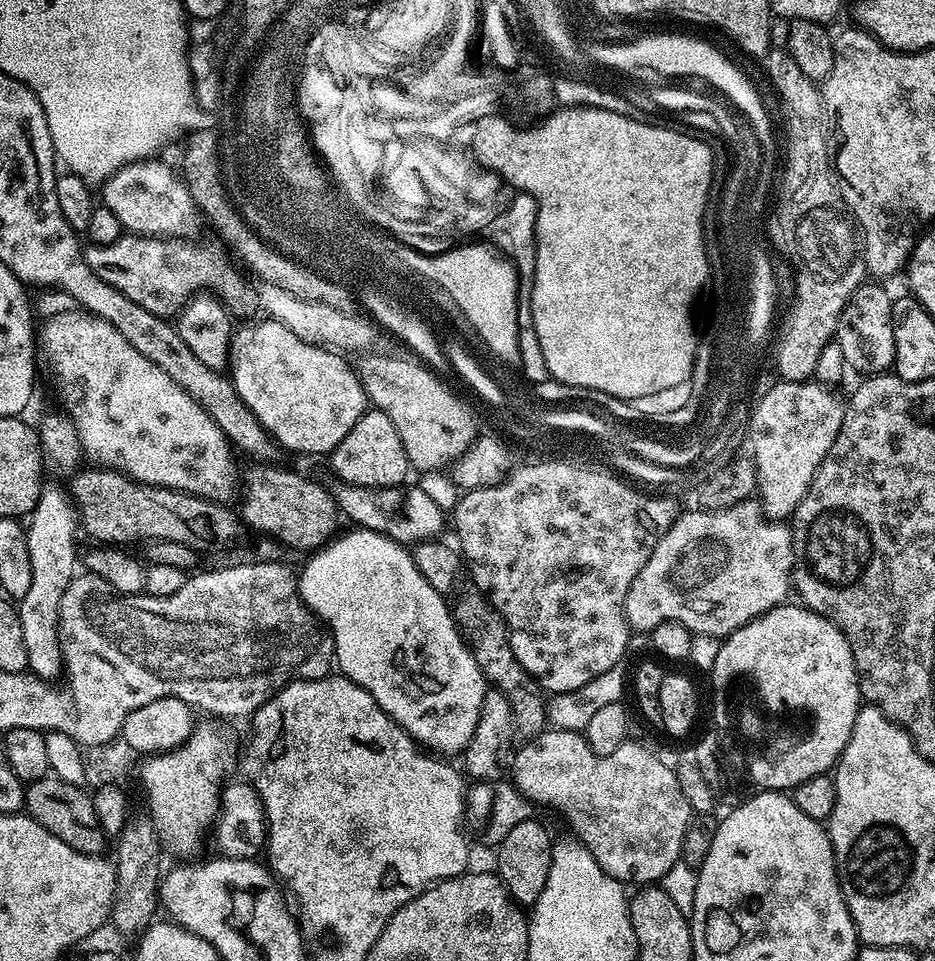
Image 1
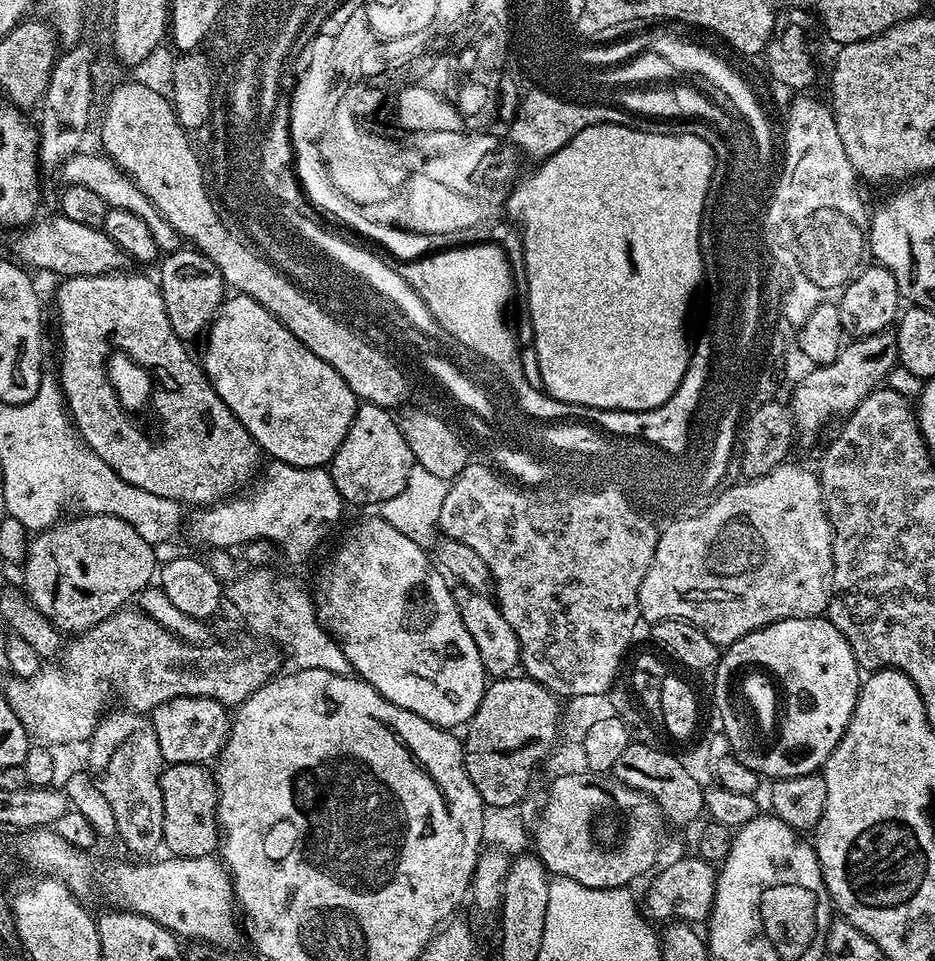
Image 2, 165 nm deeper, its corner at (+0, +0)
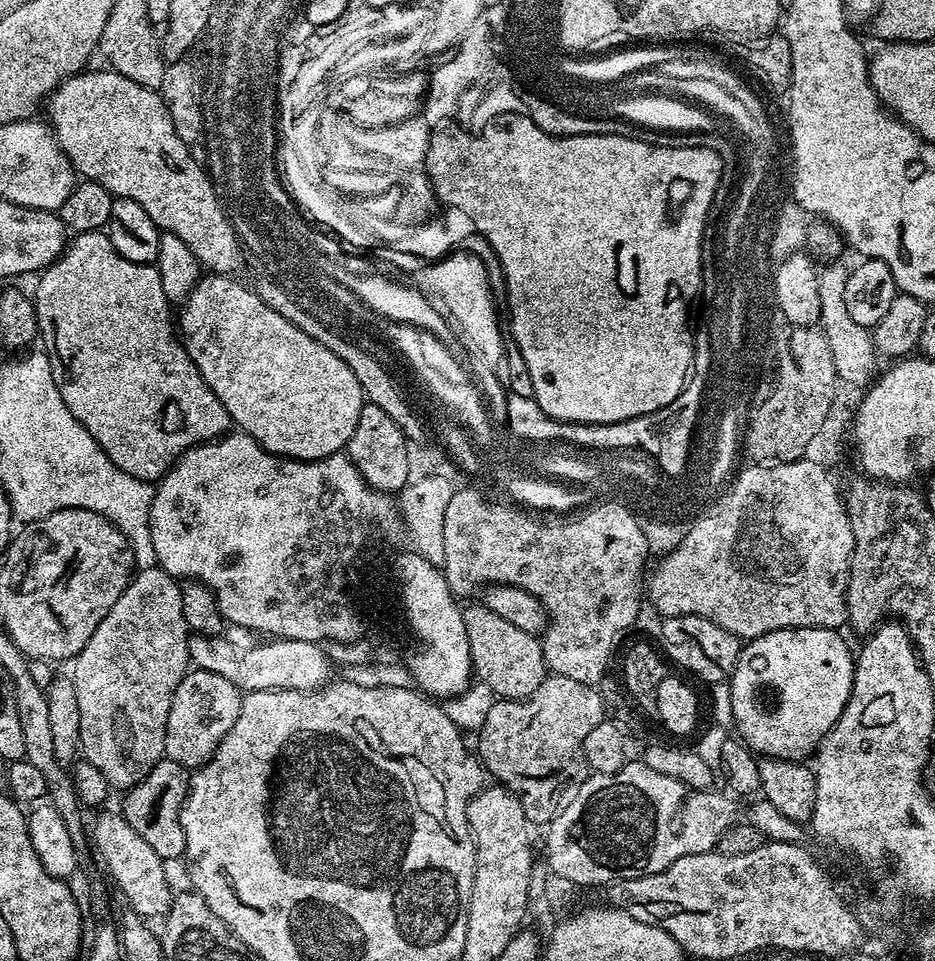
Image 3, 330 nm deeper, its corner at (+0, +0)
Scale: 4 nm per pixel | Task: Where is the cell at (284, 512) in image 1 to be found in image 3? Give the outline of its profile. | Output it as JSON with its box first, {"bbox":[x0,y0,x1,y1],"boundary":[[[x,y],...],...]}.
{"bbox":[36,231,233,482],"boundary":[[[107,231],[82,232],[71,237],[70,243],[49,268],[39,273],[36,284],[36,327],[39,339],[44,339],[43,351],[48,354],[50,370],[54,382],[60,391],[62,402],[66,402],[66,410],[78,418],[86,426],[86,430],[102,446],[102,450],[126,474],[130,474],[139,480],[149,482],[159,481],[160,477],[168,473],[169,468],[188,451],[198,444],[207,444],[213,440],[219,440],[221,436],[227,436],[233,431],[232,416],[222,406],[220,399],[210,390],[210,386],[202,378],[202,374],[194,366],[189,358],[188,352],[184,349],[181,337],[178,335],[177,325],[174,323],[174,312],[170,307],[166,294],[162,290],[162,278],[158,270],[152,264],[139,264],[130,262],[122,254],[116,252],[112,240]]]}

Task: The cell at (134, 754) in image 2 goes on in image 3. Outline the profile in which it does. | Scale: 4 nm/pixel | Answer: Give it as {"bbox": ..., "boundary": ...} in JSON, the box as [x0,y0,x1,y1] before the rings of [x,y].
{"bbox":[73,564,190,790],"boundary":[[[150,564],[133,575],[122,597],[110,608],[73,661],[81,753],[115,789],[127,790],[136,785],[163,759],[170,702],[190,666],[189,630],[182,614],[179,581],[159,565]]]}

